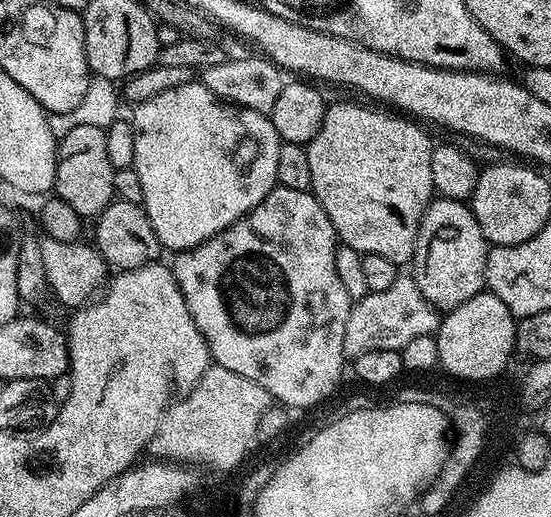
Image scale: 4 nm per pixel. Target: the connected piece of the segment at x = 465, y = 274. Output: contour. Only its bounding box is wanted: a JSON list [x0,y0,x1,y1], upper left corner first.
[412,195,488,311]

